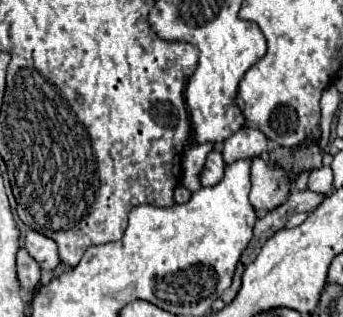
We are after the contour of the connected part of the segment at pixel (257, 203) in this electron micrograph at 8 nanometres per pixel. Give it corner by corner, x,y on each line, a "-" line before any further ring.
261,157
251,159
251,195
249,201
257,213
281,205
281,167
269,165

